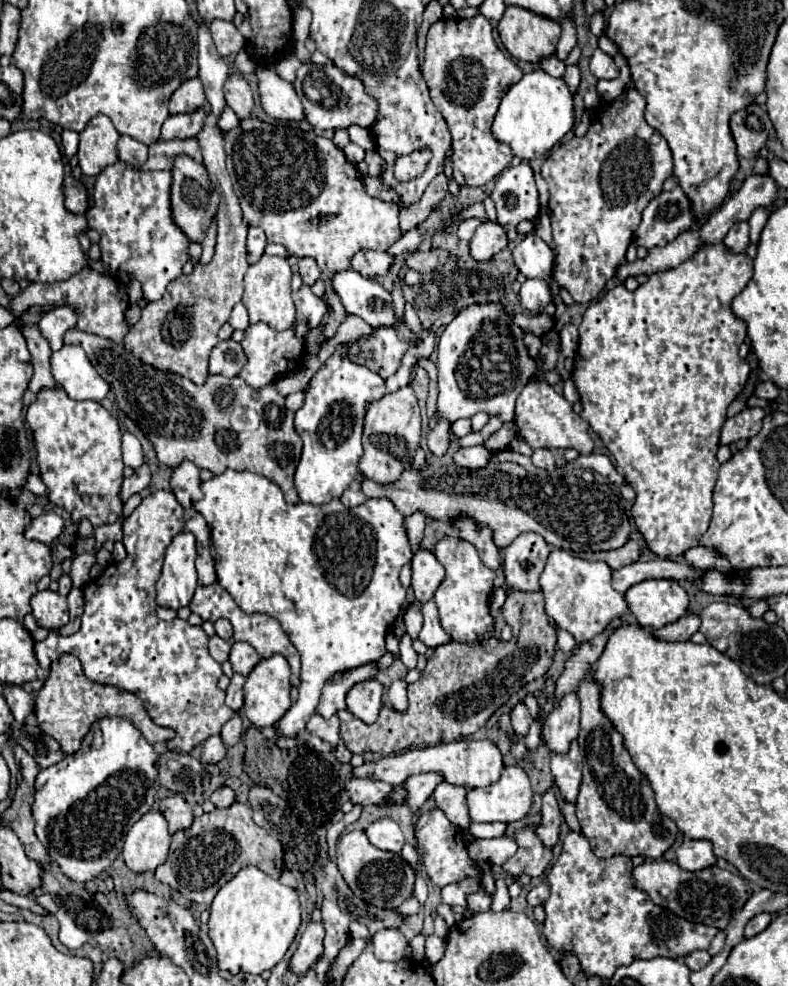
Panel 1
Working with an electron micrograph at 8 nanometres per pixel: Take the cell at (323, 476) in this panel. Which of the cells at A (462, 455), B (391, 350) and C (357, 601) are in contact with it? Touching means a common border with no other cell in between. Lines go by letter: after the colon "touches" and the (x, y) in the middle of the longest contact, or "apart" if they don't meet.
A: apart
B: touches (361, 364)
C: touches (319, 504)

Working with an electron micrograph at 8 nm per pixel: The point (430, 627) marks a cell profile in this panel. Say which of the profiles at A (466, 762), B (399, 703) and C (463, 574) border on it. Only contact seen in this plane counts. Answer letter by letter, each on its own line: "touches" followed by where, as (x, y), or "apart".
A: apart
B: apart
C: touches (439, 622)

